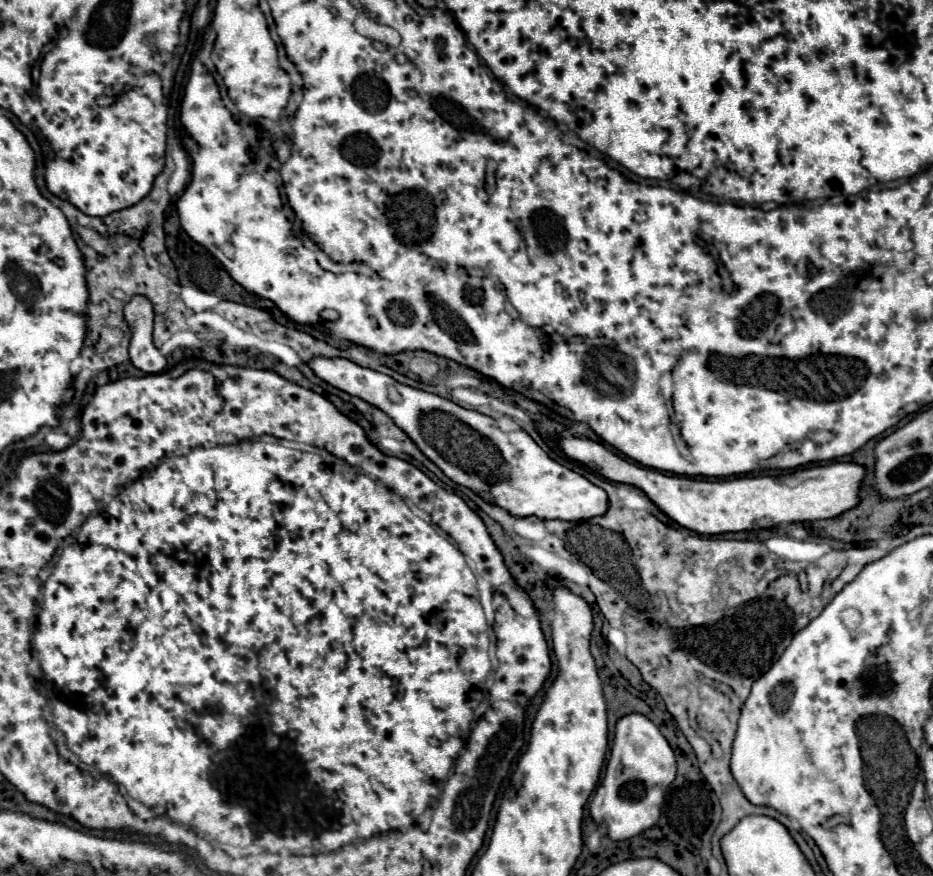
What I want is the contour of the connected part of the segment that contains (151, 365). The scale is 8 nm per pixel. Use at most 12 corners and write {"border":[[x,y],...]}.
{"border":[[146,296],[124,306],[130,360],[148,374],[166,368],[152,344],[154,310]]}

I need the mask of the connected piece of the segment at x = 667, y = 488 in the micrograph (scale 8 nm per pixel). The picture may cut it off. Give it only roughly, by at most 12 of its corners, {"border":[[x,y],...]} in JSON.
{"border":[[564,434],[568,458],[632,484],[698,534],[836,518],[866,468],[698,480]]}

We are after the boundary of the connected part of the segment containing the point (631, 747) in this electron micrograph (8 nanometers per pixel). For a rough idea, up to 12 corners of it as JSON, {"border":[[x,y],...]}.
{"border":[[642,714],[616,722],[590,816],[612,840],[654,826],[674,750]]}

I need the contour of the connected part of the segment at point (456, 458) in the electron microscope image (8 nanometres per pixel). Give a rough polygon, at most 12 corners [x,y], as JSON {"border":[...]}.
{"border":[[344,358],[310,368],[380,408],[510,516],[578,522],[602,488],[524,430]]}

